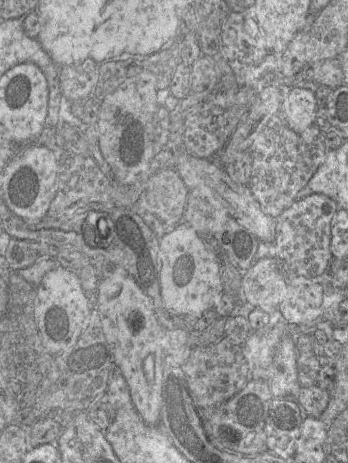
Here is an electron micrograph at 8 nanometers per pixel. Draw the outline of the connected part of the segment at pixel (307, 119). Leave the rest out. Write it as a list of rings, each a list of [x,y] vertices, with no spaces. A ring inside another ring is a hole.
[[[292,87],[284,93],[280,114],[291,129],[301,133],[314,124],[317,108],[315,92]]]

